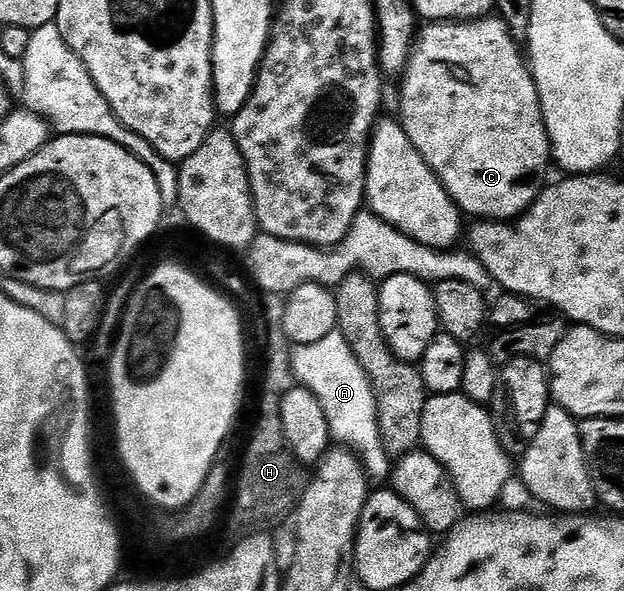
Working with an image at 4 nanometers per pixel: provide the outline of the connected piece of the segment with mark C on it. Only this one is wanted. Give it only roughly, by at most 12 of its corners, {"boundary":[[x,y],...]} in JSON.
{"boundary":[[498,17],[418,32],[397,106],[460,212],[523,214],[553,152]]}

